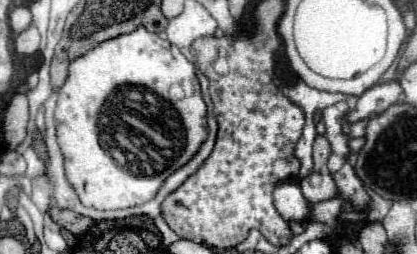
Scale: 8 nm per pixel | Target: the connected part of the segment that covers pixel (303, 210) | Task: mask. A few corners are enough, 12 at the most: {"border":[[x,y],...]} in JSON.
{"border":[[299,184],[273,192],[275,208],[287,222],[311,222],[313,206]]}

